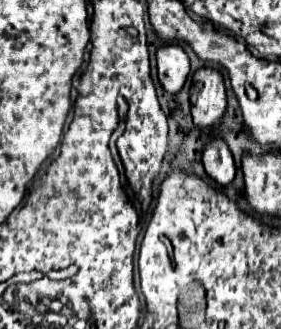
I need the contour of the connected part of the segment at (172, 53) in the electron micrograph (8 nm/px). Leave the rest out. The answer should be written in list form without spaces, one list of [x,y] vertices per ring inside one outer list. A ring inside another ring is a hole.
[[[178,45],[160,47],[156,53],[158,59],[158,81],[162,89],[170,95],[178,95],[186,83],[190,61]]]

